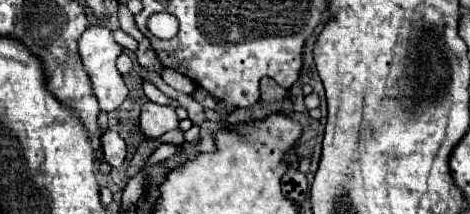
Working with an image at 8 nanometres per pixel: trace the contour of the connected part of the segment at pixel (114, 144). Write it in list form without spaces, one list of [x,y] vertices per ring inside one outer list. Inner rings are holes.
[[[107,130],[107,132],[101,136],[101,148],[103,148],[105,160],[107,160],[113,168],[119,168],[119,166],[123,164],[125,154],[127,154],[127,146],[125,146],[125,140],[123,140],[117,132]]]

